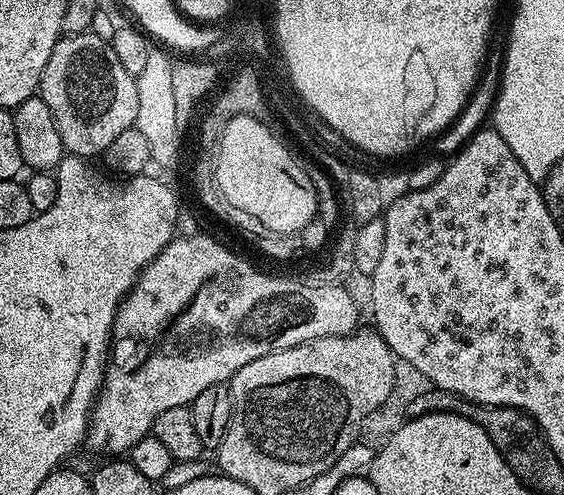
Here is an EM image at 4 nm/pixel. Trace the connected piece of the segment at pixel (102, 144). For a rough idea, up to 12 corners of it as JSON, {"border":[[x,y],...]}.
{"border":[[64,34],[42,72],[65,151],[95,159],[138,116],[111,42]]}

